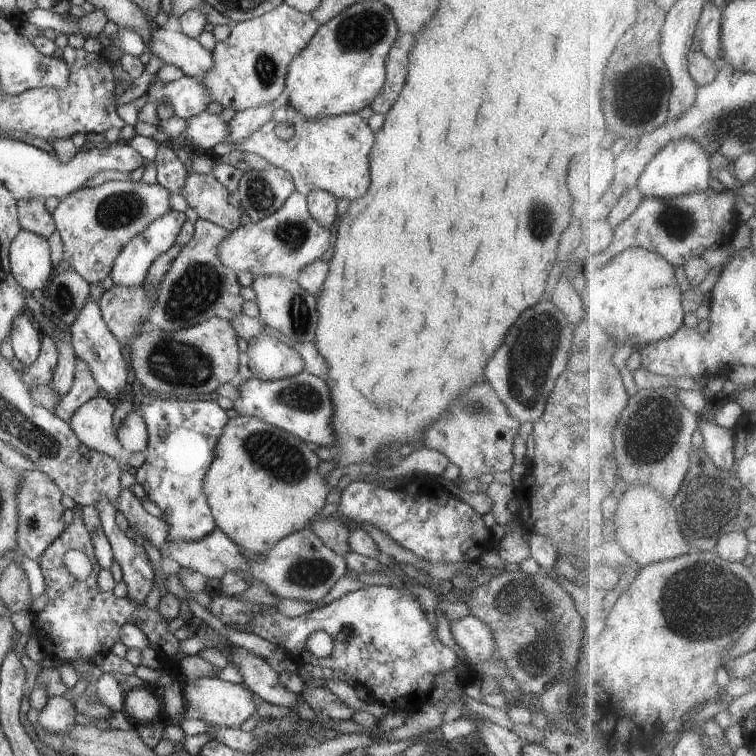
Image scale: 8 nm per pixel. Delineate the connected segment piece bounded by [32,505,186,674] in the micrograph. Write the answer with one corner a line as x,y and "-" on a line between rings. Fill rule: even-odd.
76,505
73,509
73,520
66,523
60,536
48,545
48,548
38,557
38,564
43,572
45,591
48,602
44,609
33,614
33,635
40,642
45,655
49,655
61,663
72,663
74,660
86,659
91,663
95,656
110,653
110,648
119,640
119,630
122,625
130,622
132,618
142,620
142,630
148,637
150,647
158,652
163,661
163,668
178,673
180,661
185,655
179,650
180,641
168,632
166,627
170,620
160,616
158,610
154,611
144,605
135,605
127,598
118,598
112,591
100,592
96,578
101,567
94,558
92,538
86,531
82,522
82,511
-
74,549
82,551
90,557
93,564
91,575
84,580
76,578
64,564
64,555

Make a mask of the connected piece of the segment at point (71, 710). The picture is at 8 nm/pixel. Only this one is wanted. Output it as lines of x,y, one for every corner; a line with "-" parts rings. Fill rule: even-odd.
64,697
49,698
46,706
40,711
36,726
52,734
64,735
76,724
76,712
74,705

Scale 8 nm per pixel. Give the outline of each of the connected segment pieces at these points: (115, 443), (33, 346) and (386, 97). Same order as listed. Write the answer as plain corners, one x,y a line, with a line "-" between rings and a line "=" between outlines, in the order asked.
102,393
97,397
91,398
81,407
78,407
78,410
75,410
75,413
68,422
74,434
84,446
100,454
108,455
109,457
118,456
123,447
117,439
117,430
112,419
112,414
114,414
115,409
114,404
115,402
112,401
112,398
=
27,312
14,319
10,342
13,346
12,355
22,362
24,367
36,362
41,351
41,339
44,333
35,324
=
401,33
394,41
385,60
384,86
371,102
371,109
374,113
385,115
400,96
400,90
402,90
408,74
409,54
414,41
415,35
410,33

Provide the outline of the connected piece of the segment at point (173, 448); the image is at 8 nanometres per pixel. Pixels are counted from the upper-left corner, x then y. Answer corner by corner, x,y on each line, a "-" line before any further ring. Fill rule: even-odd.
139,391
135,407
143,412
147,426
148,446
144,452
145,463
135,470
136,480
141,484
148,496
162,511
162,519
168,526
168,541
197,541
208,536
217,528
207,494
203,489
205,474
215,458
214,449
222,434
223,428
230,420
226,411
217,402
184,401
172,398
161,398

